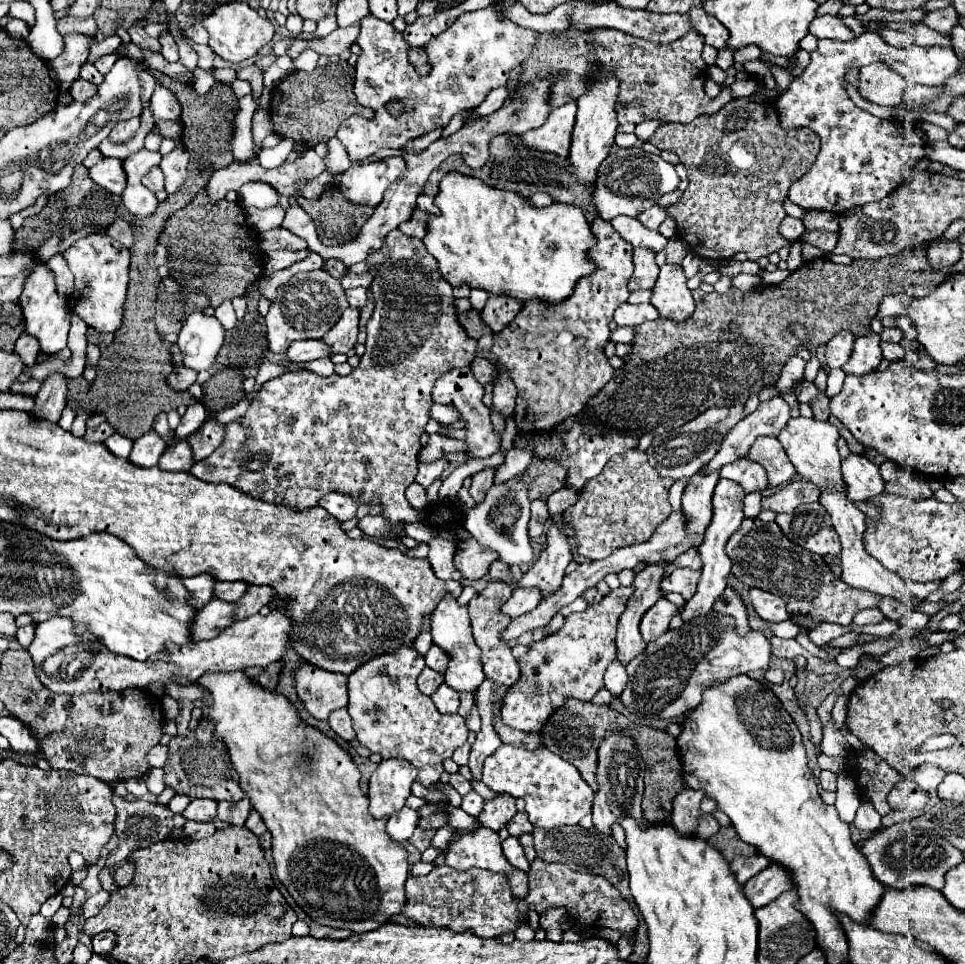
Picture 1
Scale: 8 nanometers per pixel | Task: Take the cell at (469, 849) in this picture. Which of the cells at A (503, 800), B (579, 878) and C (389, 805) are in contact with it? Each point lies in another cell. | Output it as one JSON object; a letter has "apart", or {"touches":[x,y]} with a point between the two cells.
{"A":{"touches":[489,828]},"B":{"touches":[527,888]},"C":"apart"}

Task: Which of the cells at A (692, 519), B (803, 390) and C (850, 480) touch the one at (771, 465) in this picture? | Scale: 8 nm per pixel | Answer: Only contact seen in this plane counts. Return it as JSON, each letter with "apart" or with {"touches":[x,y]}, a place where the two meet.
{"A":"apart","B":"apart","C":"apart"}

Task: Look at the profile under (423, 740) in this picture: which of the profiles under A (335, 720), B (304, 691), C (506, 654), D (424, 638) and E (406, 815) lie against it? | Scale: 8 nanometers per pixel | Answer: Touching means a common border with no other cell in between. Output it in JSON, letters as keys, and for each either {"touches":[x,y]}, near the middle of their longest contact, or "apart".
{"A":{"touches":[351,721]},"B":{"touches":[347,691]},"C":"apart","D":{"touches":[418,651]},"E":"apart"}

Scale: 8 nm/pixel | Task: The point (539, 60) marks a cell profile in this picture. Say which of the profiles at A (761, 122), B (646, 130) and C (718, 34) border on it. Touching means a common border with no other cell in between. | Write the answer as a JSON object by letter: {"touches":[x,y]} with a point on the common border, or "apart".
{"A":{"touches":[701,115]},"B":{"touches":[653,118]},"C":{"touches":[700,35]}}

